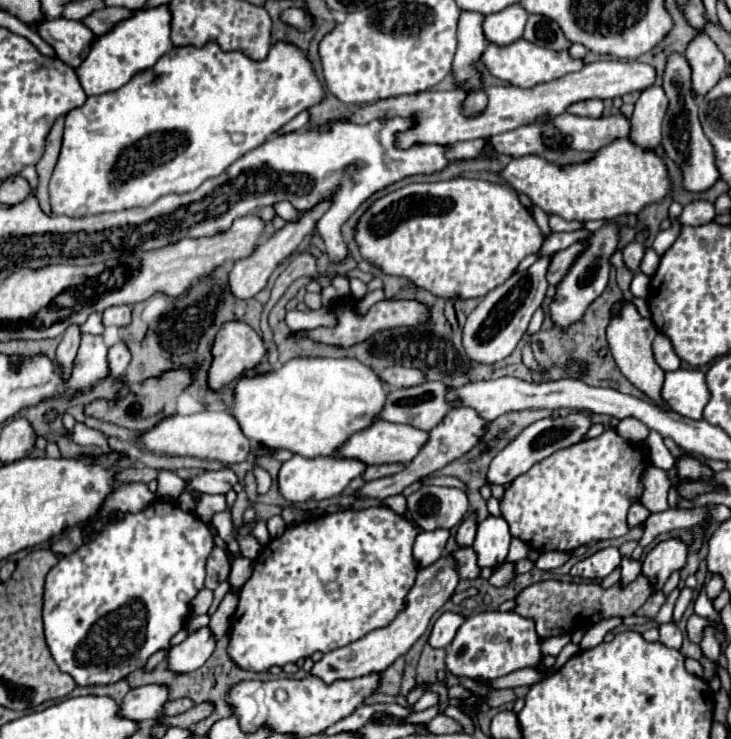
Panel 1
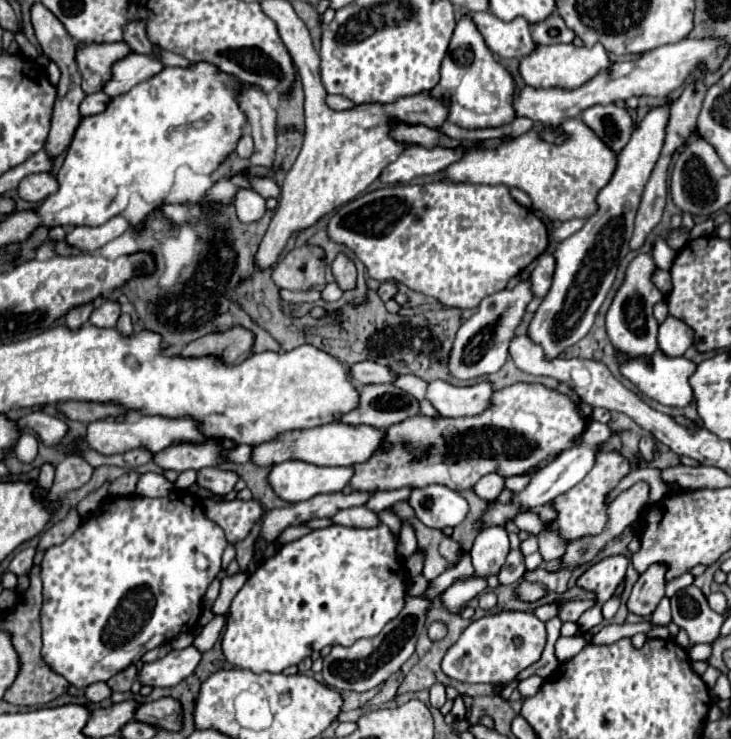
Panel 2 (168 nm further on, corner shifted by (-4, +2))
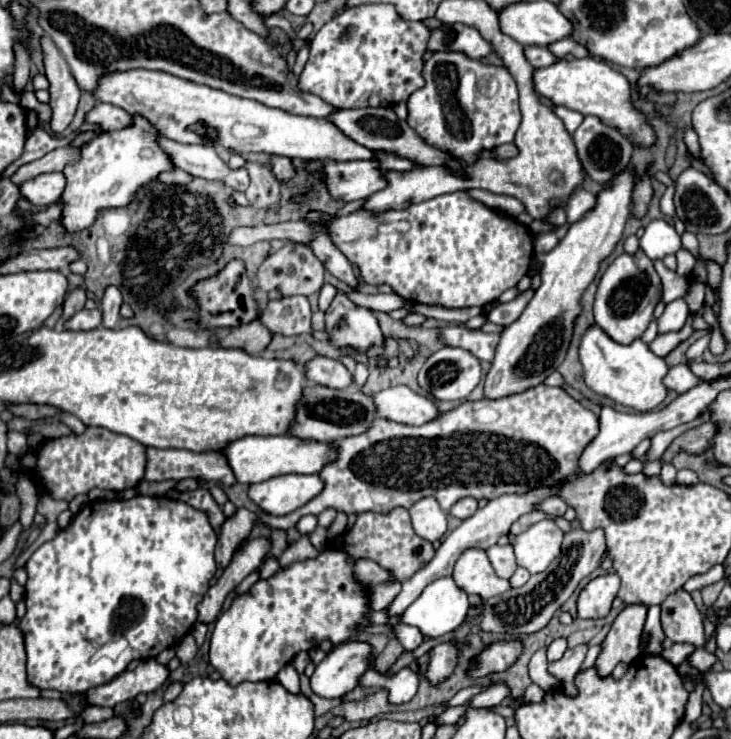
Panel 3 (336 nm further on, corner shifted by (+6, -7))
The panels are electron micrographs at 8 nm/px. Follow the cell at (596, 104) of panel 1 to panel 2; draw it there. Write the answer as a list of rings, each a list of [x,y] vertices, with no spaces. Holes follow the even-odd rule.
[[[611,103],[611,105],[593,105],[591,109],[585,109],[581,113],[581,119],[615,153],[619,153],[627,145],[627,141],[633,133],[633,123],[631,123],[629,113],[623,107],[615,105],[615,103]]]

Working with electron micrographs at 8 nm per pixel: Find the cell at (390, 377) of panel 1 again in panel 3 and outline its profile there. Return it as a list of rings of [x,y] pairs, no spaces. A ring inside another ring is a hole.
[[[325,356],[311,358],[309,362],[303,364],[303,370],[309,382],[327,386],[327,388],[347,388],[353,380],[349,370],[339,360],[331,360]]]

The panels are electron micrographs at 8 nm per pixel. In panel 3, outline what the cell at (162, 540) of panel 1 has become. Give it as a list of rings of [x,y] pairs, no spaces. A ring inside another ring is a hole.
[[[135,496],[131,500],[103,500],[103,502],[89,502],[85,504],[71,520],[71,524],[57,532],[57,536],[39,550],[33,552],[33,556],[27,560],[27,614],[21,620],[21,630],[27,638],[27,676],[29,684],[41,690],[57,690],[63,694],[73,694],[87,690],[89,686],[99,686],[109,682],[115,676],[121,674],[131,660],[147,660],[155,658],[161,650],[169,646],[177,646],[179,640],[191,632],[195,620],[197,620],[197,604],[209,590],[209,580],[215,574],[215,544],[217,534],[209,524],[209,516],[203,510],[197,510],[181,500],[173,500],[169,496],[161,498],[149,498],[149,496]]]

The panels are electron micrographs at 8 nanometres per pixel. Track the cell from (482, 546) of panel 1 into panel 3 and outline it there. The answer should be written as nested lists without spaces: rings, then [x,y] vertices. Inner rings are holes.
[[[465,550],[453,568],[453,580],[455,584],[467,592],[477,594],[483,600],[489,600],[491,596],[503,594],[509,590],[509,582],[499,578],[483,550]]]

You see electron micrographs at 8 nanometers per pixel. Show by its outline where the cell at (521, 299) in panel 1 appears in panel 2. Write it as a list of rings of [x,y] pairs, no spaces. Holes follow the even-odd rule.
[[[531,279],[519,281],[513,289],[503,289],[485,297],[477,307],[477,313],[471,319],[467,319],[457,331],[455,345],[449,357],[451,375],[465,381],[499,371],[509,357],[509,345],[515,339],[515,329],[521,325],[525,309],[533,301],[533,297],[535,295],[531,291]]]

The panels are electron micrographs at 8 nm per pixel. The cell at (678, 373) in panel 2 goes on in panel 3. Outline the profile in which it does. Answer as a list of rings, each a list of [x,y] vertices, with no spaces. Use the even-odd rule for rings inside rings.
[[[591,324],[579,344],[579,360],[583,364],[585,384],[599,396],[605,396],[617,404],[633,408],[637,412],[655,410],[667,396],[667,388],[661,378],[667,374],[667,364],[663,358],[655,356],[643,340],[633,340],[631,344],[619,344],[609,338],[597,324]]]

